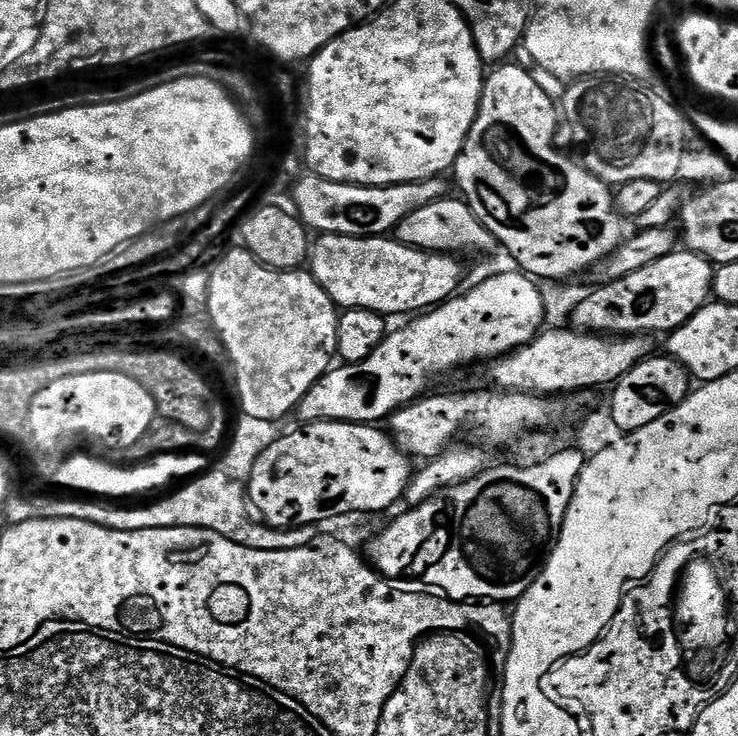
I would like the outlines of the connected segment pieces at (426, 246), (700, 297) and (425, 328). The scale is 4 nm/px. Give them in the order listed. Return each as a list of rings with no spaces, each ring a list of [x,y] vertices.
[[[445,198],[430,202],[430,206],[422,206],[422,210],[414,210],[400,225],[394,229],[395,239],[411,248],[421,248],[427,252],[447,252],[449,256],[465,258],[471,252],[488,252],[497,247],[498,241],[482,226],[480,219],[470,210],[467,200],[463,198]]]
[[[677,250],[666,254],[666,258],[658,258],[658,262],[650,262],[650,266],[642,266],[642,270],[634,270],[634,274],[626,274],[626,278],[609,280],[607,284],[593,287],[590,296],[572,312],[570,320],[577,329],[613,338],[653,334],[652,332],[667,334],[682,326],[691,316],[698,314],[700,308],[709,303],[713,295],[713,275],[712,261],[699,256],[696,252]]]
[[[511,270],[512,272],[500,272],[497,276],[492,276],[489,280],[484,280],[481,284],[476,284],[468,293],[457,294],[450,300],[445,300],[442,304],[437,304],[435,308],[425,311],[423,314],[417,315],[409,322],[405,328],[389,331],[384,340],[374,350],[374,354],[370,354],[370,358],[366,358],[357,364],[341,363],[339,366],[333,367],[326,375],[324,375],[319,382],[316,383],[311,390],[300,399],[298,405],[299,419],[304,422],[311,422],[314,420],[337,420],[338,422],[350,422],[351,424],[376,424],[377,422],[384,422],[389,419],[389,416],[398,411],[405,404],[420,399],[429,391],[428,383],[431,380],[436,380],[439,376],[444,376],[447,372],[452,372],[455,368],[460,368],[463,364],[472,364],[475,360],[487,362],[490,360],[497,360],[500,356],[505,356],[508,352],[513,352],[515,348],[521,348],[524,344],[529,344],[535,336],[541,331],[544,321],[544,299],[539,293],[538,283],[533,277],[525,274],[520,270]]]

